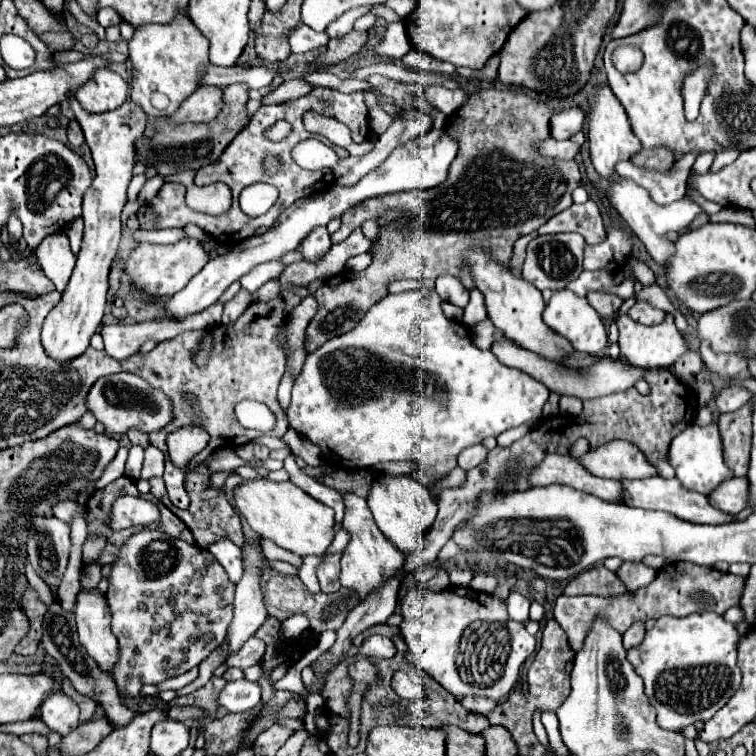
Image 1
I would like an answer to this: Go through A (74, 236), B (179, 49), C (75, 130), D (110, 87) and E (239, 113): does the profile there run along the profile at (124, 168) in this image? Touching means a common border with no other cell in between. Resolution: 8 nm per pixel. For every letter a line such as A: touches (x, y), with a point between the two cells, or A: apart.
A: touches (82, 234)
B: touches (143, 111)
C: touches (82, 130)
D: touches (96, 113)
E: touches (135, 148)

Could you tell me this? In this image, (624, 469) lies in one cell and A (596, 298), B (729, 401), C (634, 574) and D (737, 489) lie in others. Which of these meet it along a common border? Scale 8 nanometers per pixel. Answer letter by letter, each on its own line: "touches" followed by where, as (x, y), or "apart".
A: apart
B: apart
C: apart
D: apart

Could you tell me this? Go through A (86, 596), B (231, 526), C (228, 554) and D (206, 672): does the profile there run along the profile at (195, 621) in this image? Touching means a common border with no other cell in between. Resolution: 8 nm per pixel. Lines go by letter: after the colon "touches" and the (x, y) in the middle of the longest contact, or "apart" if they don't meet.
A: touches (112, 633)
B: touches (200, 546)
C: touches (221, 566)
D: touches (210, 654)

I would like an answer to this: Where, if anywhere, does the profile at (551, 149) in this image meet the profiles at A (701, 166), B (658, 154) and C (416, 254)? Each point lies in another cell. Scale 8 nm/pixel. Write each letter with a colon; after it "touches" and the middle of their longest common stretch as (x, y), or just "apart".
A: apart
B: apart
C: touches (548, 157)

